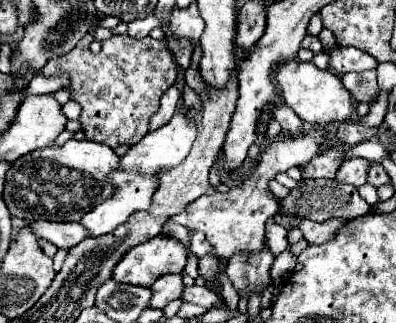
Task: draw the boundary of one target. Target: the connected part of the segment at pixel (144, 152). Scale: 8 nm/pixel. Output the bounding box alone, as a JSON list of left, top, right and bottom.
[80,110,198,238]

